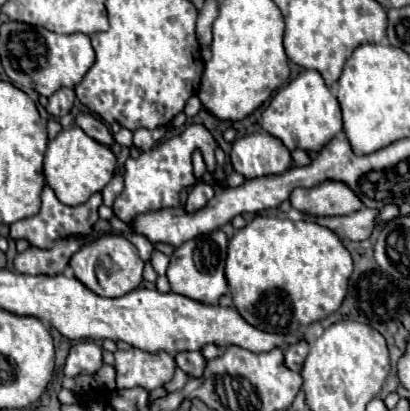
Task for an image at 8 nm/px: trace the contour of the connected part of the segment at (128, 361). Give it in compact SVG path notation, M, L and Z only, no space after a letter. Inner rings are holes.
M128 349L114 353L116 367L116 385L120 389L128 387L144 387L158 389L164 381L170 381L176 369L176 361L172 355L158 351L148 353L142 349Z

